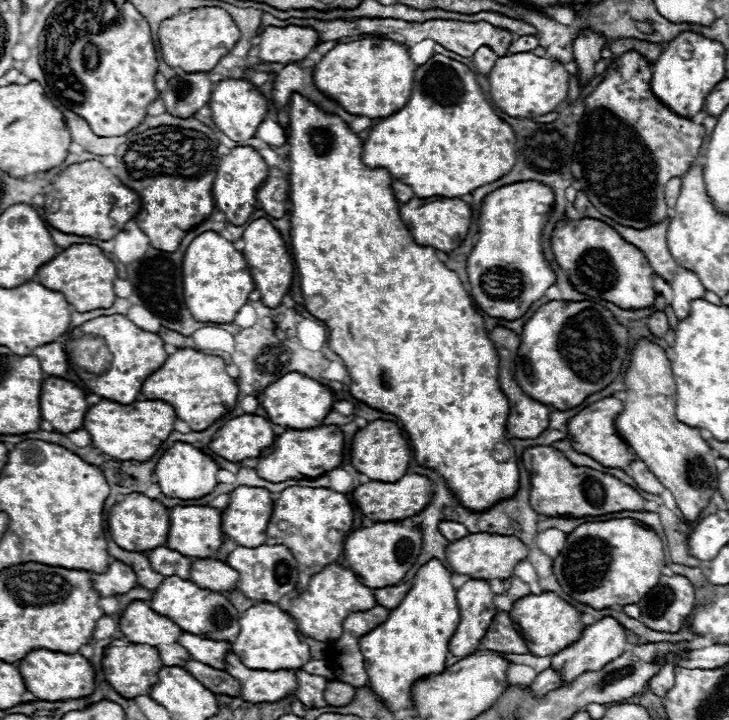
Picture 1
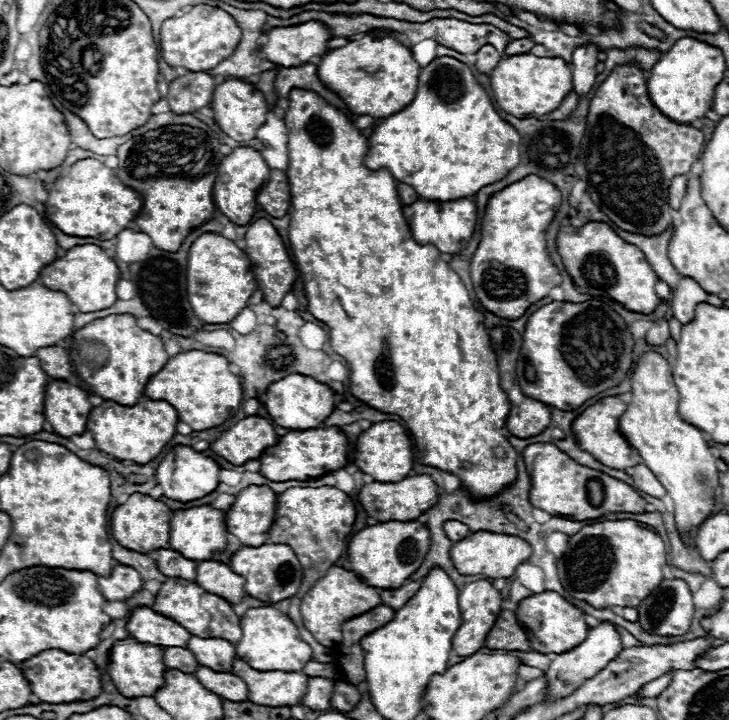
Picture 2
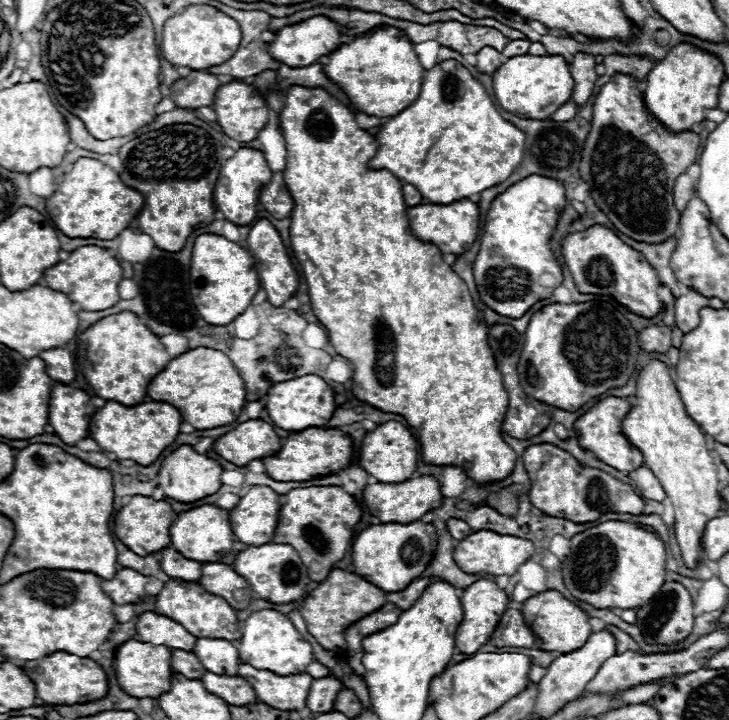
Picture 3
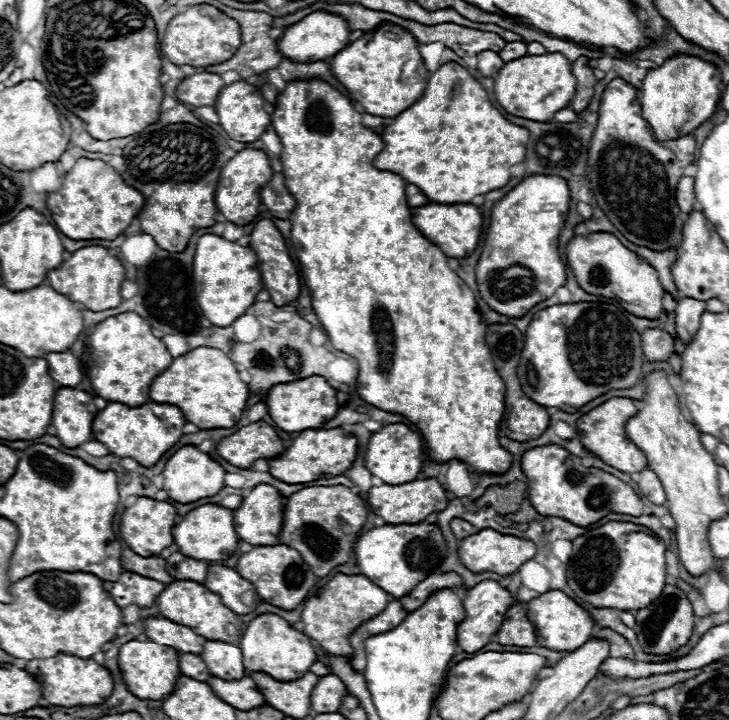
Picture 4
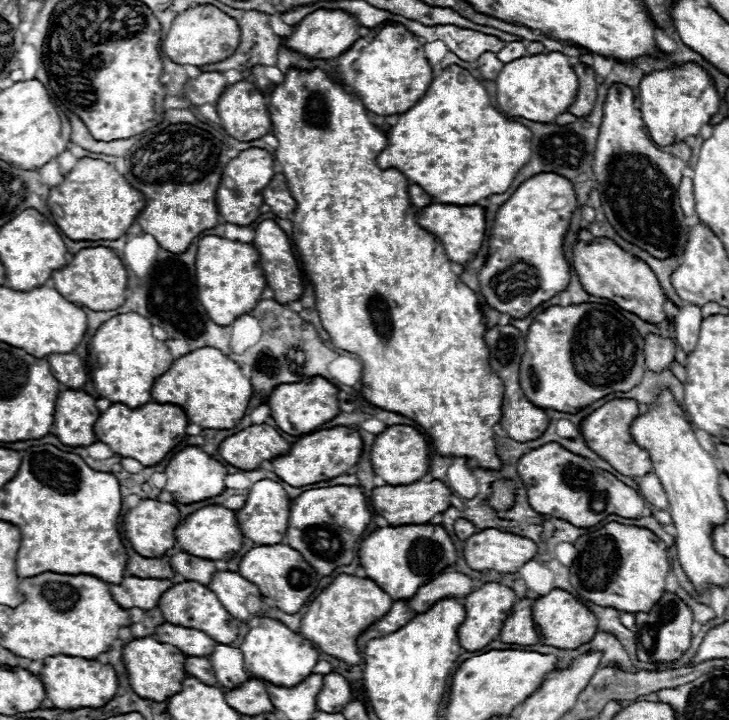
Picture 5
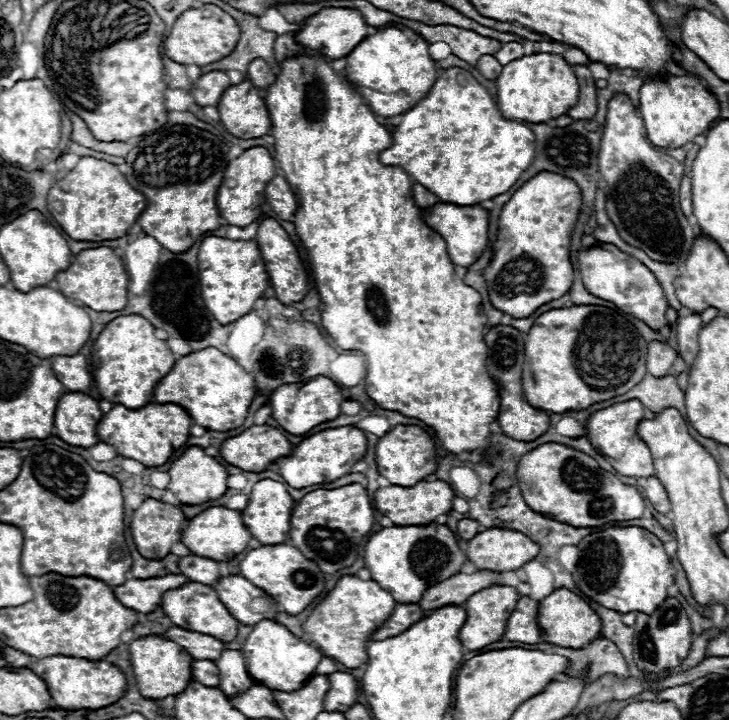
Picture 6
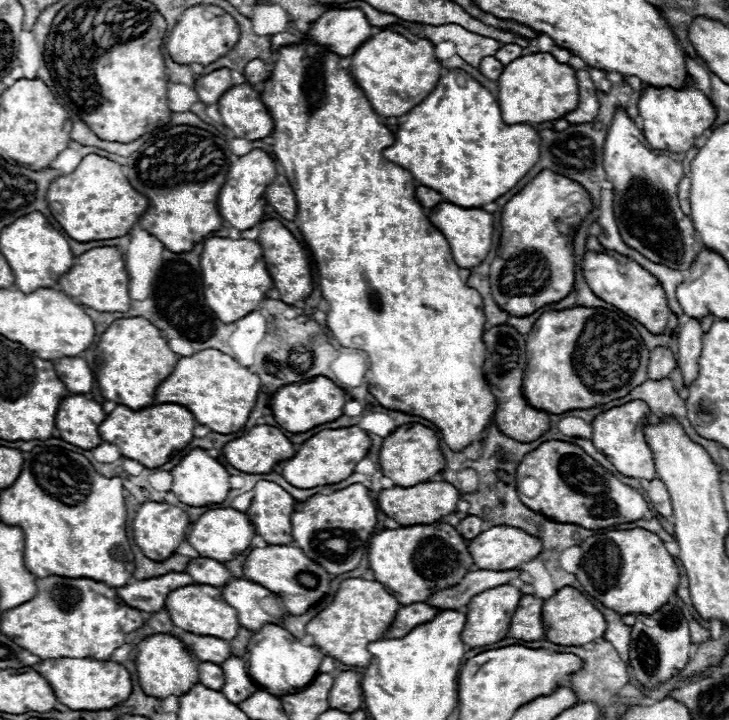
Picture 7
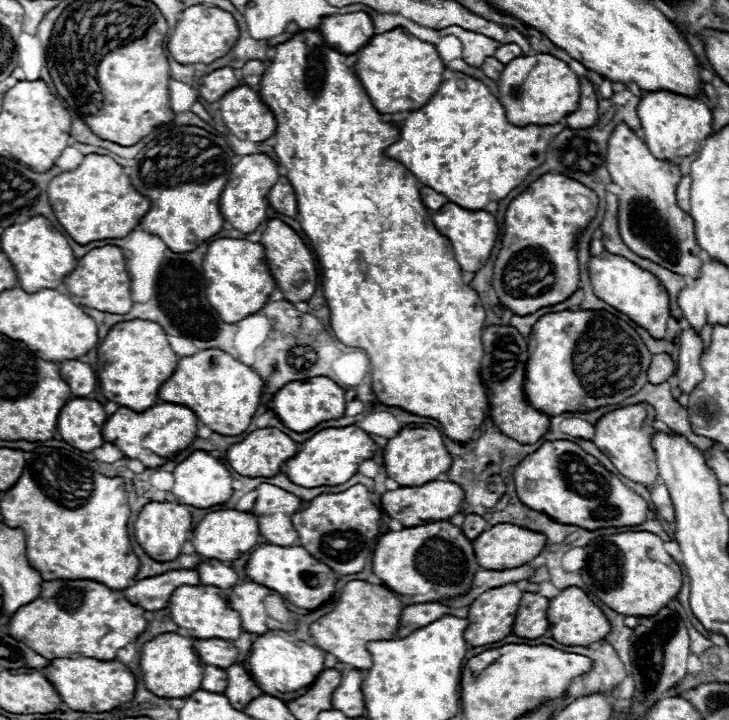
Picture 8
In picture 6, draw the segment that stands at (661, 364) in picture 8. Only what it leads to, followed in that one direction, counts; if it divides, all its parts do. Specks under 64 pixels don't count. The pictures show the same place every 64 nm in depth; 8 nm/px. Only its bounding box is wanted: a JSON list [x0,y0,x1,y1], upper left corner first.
[648,342,676,378]

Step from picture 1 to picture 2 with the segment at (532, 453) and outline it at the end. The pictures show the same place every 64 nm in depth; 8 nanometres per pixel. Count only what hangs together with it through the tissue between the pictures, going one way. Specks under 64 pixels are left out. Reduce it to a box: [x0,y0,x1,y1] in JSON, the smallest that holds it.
[522,444,646,520]

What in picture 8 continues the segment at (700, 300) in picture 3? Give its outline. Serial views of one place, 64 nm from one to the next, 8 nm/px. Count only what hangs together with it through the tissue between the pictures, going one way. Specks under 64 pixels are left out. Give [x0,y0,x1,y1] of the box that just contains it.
[678,326,704,392]

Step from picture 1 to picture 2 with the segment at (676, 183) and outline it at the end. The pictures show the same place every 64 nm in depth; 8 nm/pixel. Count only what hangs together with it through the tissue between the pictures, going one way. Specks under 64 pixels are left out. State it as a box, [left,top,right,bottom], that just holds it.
[668,176,686,210]

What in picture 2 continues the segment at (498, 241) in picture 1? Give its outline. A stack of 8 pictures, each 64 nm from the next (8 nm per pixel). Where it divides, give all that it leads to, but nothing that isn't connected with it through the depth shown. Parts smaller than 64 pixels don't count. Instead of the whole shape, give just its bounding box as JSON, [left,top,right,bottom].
[470,176,562,320]

